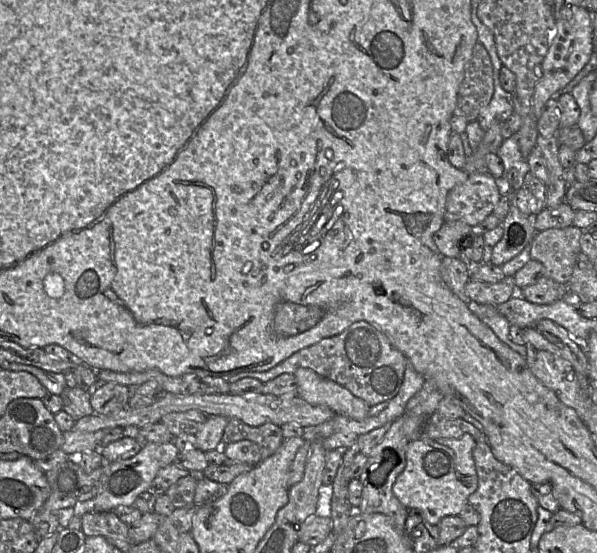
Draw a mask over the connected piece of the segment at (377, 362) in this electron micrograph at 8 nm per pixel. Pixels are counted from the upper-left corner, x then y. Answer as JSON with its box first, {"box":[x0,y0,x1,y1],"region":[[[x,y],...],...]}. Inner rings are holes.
{"box":[299,321,408,407],"region":[[[365,321],[299,351],[299,367],[313,370],[365,401],[370,407],[388,402],[399,392],[408,360],[388,338]]]}

